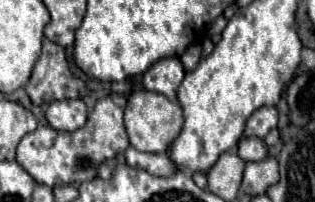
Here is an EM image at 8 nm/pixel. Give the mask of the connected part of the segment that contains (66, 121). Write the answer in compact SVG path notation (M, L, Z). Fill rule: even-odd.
M81 99L51 101L45 111L45 119L57 131L75 131L87 121L87 107Z

